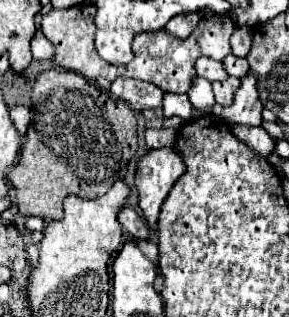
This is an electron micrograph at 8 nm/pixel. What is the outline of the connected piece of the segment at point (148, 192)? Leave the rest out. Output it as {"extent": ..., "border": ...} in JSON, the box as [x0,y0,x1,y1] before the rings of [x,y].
{"extent":[136,145,186,229],"border":[[[174,145],[148,151],[138,161],[136,187],[140,195],[140,209],[144,211],[150,229],[156,229],[160,205],[184,171],[186,165],[182,161],[182,153]]]}

